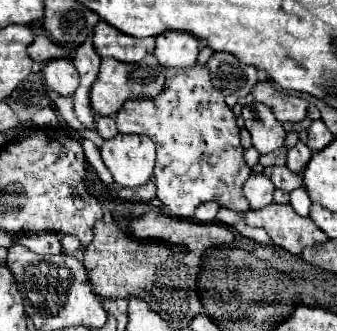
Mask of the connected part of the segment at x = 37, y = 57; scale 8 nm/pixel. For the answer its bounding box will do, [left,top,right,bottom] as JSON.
[28,36,74,64]

